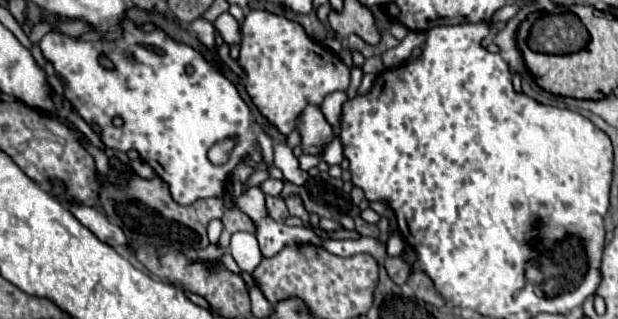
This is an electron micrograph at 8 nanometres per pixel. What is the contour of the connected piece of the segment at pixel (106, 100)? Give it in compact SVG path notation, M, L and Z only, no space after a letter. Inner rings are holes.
M139 28L133 30L123 30L121 38L117 38L117 44L103 44L103 42L79 42L73 36L61 34L61 32L49 32L41 38L39 48L63 80L63 92L65 98L71 102L71 106L79 112L79 116L89 124L89 126L99 126L101 128L101 142L105 148L119 150L119 152L129 152L135 150L139 156L155 170L155 174L169 184L171 196L177 204L189 206L197 202L199 198L221 198L225 192L229 174L233 172L235 166L243 162L245 156L249 156L253 162L261 162L261 146L257 144L251 112L243 98L239 96L237 88L231 84L231 80L215 68L205 56L197 50L193 50L187 44L181 44L167 36L163 30L153 30L153 32L143 32ZM121 116L123 126L115 128L113 118ZM227 136L237 136L237 146L231 152L229 162L215 166L209 162L207 152L209 148L225 140Z

